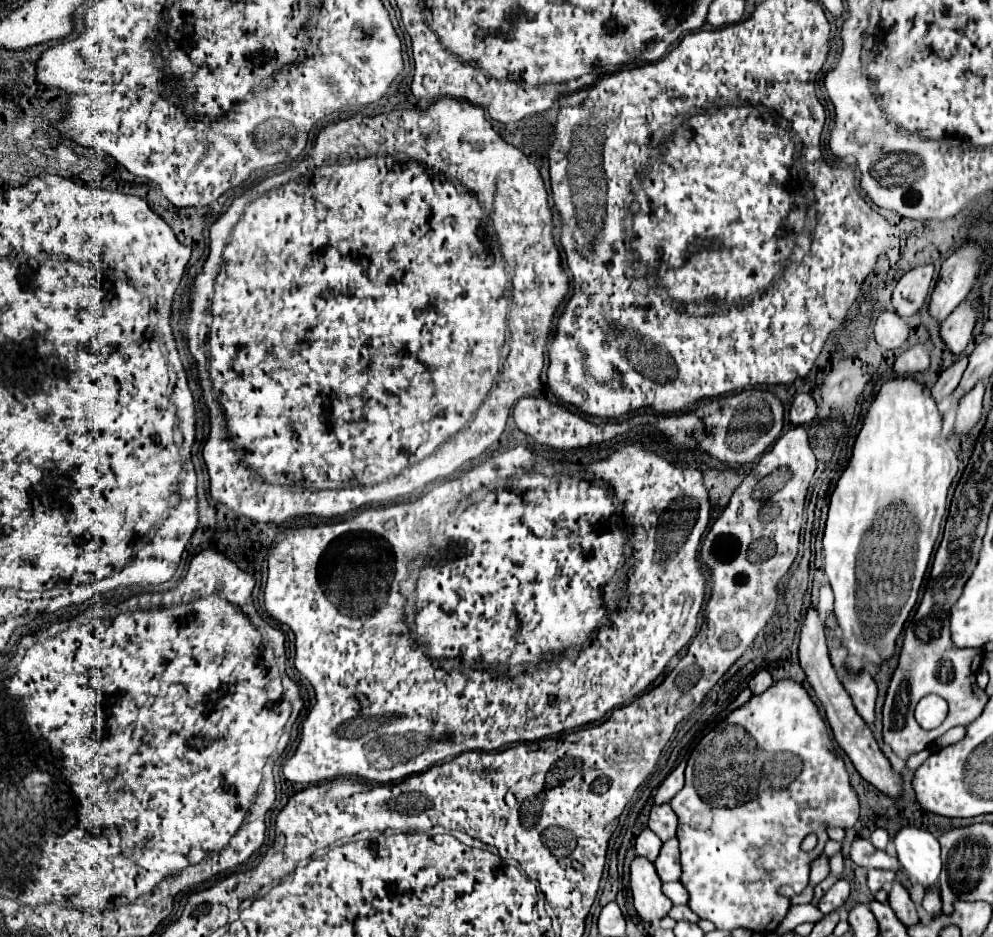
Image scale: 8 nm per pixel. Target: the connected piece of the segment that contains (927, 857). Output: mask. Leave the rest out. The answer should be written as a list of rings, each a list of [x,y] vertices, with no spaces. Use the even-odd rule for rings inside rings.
[[[908,826],[896,834],[894,844],[908,880],[920,884],[924,890],[934,888],[942,870],[938,840],[926,830]]]

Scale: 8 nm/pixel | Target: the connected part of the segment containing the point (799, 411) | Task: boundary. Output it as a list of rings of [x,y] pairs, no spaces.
[[[798,394],[790,406],[790,422],[796,426],[808,424],[816,416],[816,402],[810,394]]]

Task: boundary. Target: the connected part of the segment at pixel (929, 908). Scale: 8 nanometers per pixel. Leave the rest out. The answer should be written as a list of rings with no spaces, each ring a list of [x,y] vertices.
[[[934,890],[934,894],[926,894],[924,900],[922,900],[922,908],[930,914],[930,916],[938,916],[940,908],[942,908],[942,902],[938,898],[938,890]]]

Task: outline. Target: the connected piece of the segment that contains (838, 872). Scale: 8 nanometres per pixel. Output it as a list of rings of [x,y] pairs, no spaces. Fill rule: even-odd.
[[[842,851],[836,853],[831,859],[830,859],[830,874],[835,876],[837,879],[840,879],[842,877],[844,871],[844,858]]]

